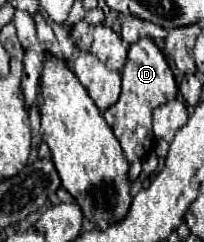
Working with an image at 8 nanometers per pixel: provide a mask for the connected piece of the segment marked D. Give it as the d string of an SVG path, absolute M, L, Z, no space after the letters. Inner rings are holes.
M140 38L128 46L128 60L122 70L122 92L114 106L102 112L106 124L118 138L128 162L138 162L150 154L154 146L152 138L152 110L168 100L177 98L178 83L163 52L150 38Z

